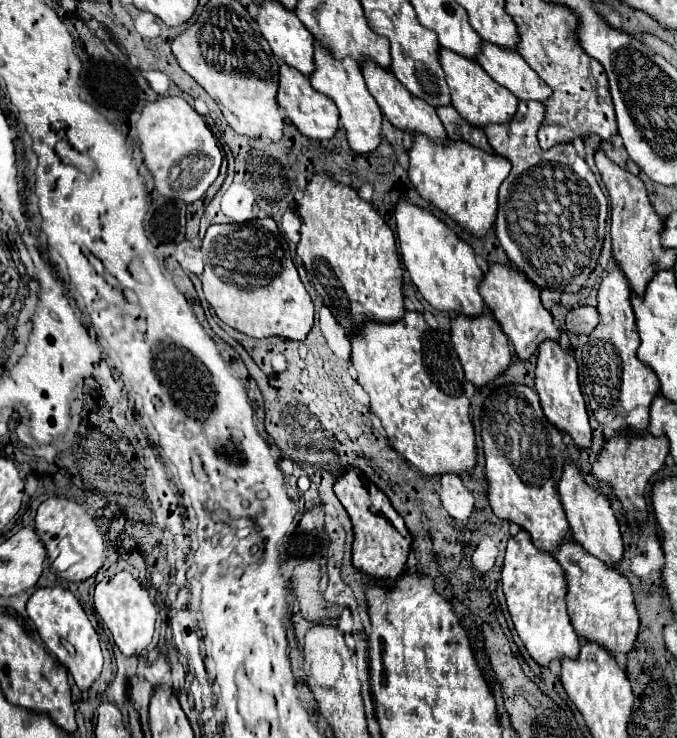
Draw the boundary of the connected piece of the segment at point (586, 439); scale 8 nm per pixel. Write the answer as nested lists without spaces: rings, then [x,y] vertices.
[[[547,340],[539,346],[537,354],[537,372],[535,372],[535,392],[539,394],[539,402],[543,408],[543,414],[547,420],[559,428],[559,432],[571,436],[573,444],[581,450],[591,446],[591,426],[589,416],[585,410],[585,398],[579,388],[579,376],[577,376],[577,362],[573,354],[565,354],[559,342]]]

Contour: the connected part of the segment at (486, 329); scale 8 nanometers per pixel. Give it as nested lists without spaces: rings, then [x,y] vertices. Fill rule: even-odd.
[[[489,312],[477,316],[477,318],[457,316],[453,320],[453,324],[451,324],[451,338],[453,338],[455,352],[457,352],[459,360],[461,360],[461,366],[465,370],[465,378],[475,388],[487,386],[497,376],[501,376],[511,364],[511,352],[509,352],[507,336],[499,328],[499,324],[495,324],[495,318]]]

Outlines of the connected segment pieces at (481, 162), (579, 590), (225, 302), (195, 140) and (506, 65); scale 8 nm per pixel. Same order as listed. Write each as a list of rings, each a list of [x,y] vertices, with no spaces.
[[[415,134],[413,148],[409,150],[409,180],[415,186],[415,190],[419,192],[419,196],[423,200],[427,200],[429,204],[433,204],[437,210],[441,210],[443,214],[447,214],[463,230],[467,230],[469,234],[473,234],[477,238],[483,238],[495,222],[497,190],[499,190],[501,182],[505,180],[505,176],[509,174],[509,170],[511,170],[509,160],[505,160],[503,156],[497,156],[497,154],[487,154],[467,142],[449,142],[447,146],[441,146],[441,144],[435,144],[433,140],[429,140],[427,136]]]
[[[567,538],[553,558],[565,570],[565,578],[569,584],[567,592],[567,614],[575,632],[587,640],[603,646],[609,654],[619,656],[627,654],[635,648],[637,632],[639,632],[639,616],[633,604],[633,592],[629,580],[617,570],[605,566],[595,556],[583,552],[583,548],[571,538]]]
[[[273,218],[209,226],[201,252],[205,258],[203,294],[219,320],[251,338],[307,338],[313,326],[313,302],[299,280],[287,240],[279,234]]]
[[[159,96],[151,104],[145,104],[137,122],[137,136],[145,164],[161,196],[179,198],[183,202],[195,202],[205,196],[219,174],[223,156],[205,120],[181,96]]]
[[[483,42],[483,52],[477,56],[477,62],[495,82],[511,90],[519,100],[545,102],[553,92],[517,52]]]

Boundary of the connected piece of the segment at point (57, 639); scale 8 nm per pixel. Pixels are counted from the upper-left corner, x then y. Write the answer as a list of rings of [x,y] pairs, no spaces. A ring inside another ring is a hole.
[[[61,586],[39,588],[33,592],[33,596],[27,602],[27,614],[35,622],[37,632],[46,649],[71,672],[79,690],[87,690],[101,674],[103,654],[101,654],[101,646],[99,646],[99,636],[97,636],[95,628],[91,626],[85,610],[77,602],[77,598]],[[61,638],[65,638],[69,644],[73,644],[73,648],[75,648],[73,656],[61,644]]]

